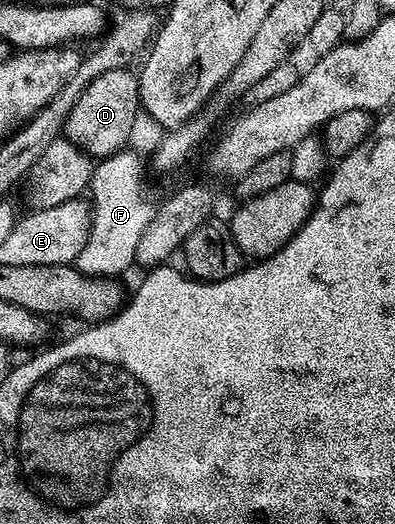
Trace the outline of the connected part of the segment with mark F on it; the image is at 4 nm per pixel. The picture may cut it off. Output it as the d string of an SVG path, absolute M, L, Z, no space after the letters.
M121 150L101 159L91 173L90 196L92 199L91 227L88 240L76 260L80 271L95 276L118 276L135 263L138 240L152 213L142 194L139 155Z

